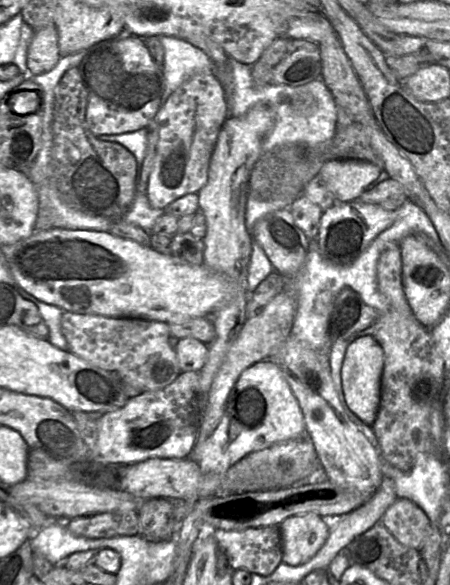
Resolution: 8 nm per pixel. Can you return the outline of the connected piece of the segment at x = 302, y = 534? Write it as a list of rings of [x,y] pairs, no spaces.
[[[313,512],[290,516],[279,527],[282,562],[290,566],[309,561],[323,546],[329,534],[327,520]]]

